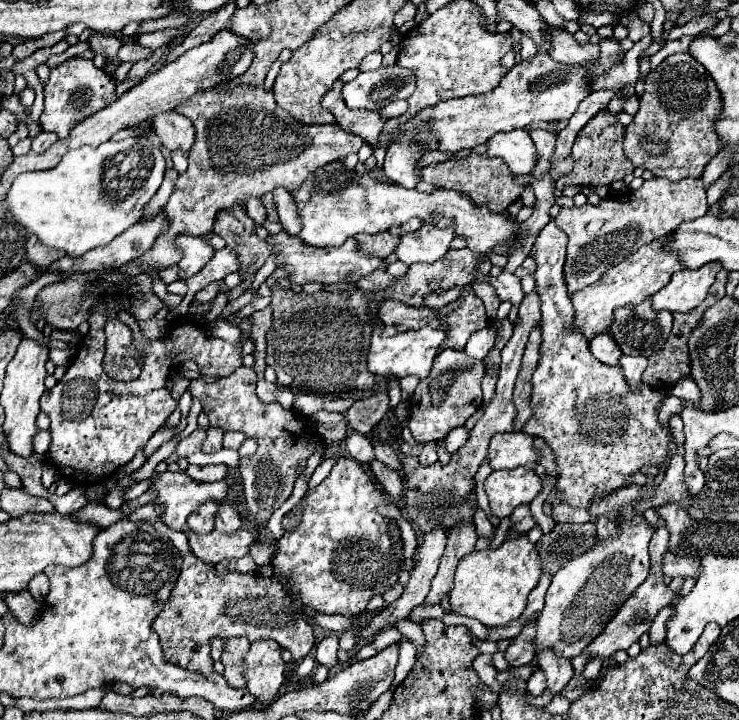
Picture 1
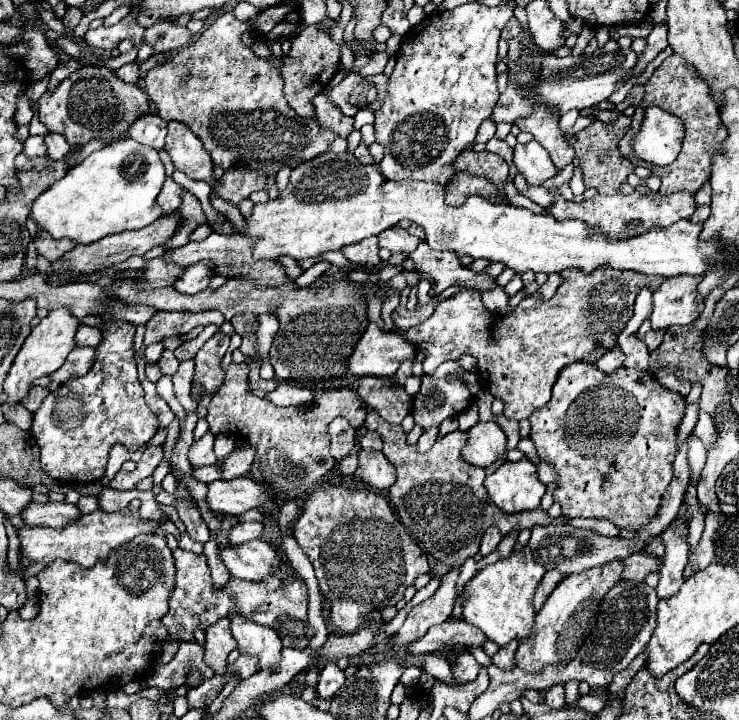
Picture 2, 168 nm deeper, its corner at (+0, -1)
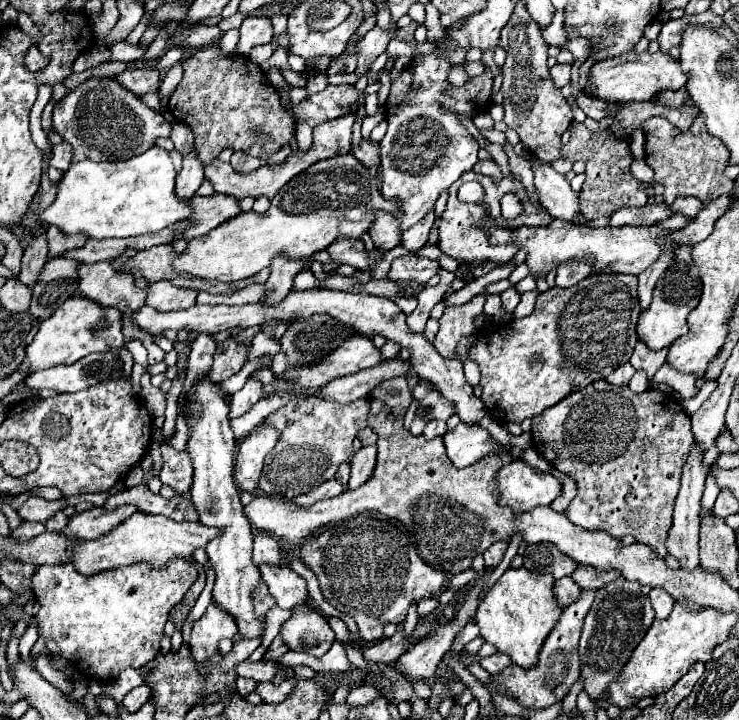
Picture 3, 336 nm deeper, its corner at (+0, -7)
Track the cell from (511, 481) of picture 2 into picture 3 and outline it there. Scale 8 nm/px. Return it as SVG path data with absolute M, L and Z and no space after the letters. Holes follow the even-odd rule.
M521 459L511 461L509 465L505 465L505 467L497 473L497 485L499 485L499 493L501 493L499 503L511 507L515 513L527 513L527 511L531 511L533 507L551 505L551 503L561 495L561 489L563 489L561 483L559 483L551 473L535 471L531 465L527 465L527 463L521 461Z

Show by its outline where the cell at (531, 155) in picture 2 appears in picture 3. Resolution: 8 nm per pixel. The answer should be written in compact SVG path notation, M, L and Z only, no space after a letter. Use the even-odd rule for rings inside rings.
M535 159L533 165L535 173L535 187L541 199L541 205L553 215L555 219L573 221L581 209L579 209L579 193L569 187L569 181L565 175L551 169L551 165Z

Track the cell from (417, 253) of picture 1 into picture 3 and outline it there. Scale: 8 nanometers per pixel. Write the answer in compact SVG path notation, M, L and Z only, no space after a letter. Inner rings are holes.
M377 211L375 219L369 227L369 235L377 247L393 249L399 245L399 233L397 233L397 219L389 215L387 211Z

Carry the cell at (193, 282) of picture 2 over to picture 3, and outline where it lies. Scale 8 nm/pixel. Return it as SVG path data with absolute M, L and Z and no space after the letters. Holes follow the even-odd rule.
M157 281L149 285L145 305L157 309L157 311L179 311L195 305L197 291L193 289L179 289L173 287L169 281Z

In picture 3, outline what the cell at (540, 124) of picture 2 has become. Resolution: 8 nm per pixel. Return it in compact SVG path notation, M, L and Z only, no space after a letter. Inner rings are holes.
M517 1L513 17L501 31L501 47L507 51L503 71L503 95L505 95L505 123L513 129L527 149L541 161L549 163L561 157L561 135L573 123L571 107L561 91L553 85L547 69L547 43L541 37L539 25L529 17L527 7Z

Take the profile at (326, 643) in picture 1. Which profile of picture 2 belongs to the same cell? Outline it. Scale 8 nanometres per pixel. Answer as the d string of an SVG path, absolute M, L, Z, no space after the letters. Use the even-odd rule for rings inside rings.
M327 661L323 665L323 671L321 671L321 677L317 683L317 693L325 699L331 699L343 683L345 683L343 669L339 669L339 665L335 661Z

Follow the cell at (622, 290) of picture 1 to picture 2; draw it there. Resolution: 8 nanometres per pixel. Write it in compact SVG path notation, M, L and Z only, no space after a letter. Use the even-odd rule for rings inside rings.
M597 267L591 273L565 269L561 277L563 283L549 301L543 301L535 293L523 299L511 317L495 319L489 327L479 325L473 317L473 301L479 301L479 291L461 289L441 301L433 315L423 325L411 327L405 337L425 351L423 369L429 375L447 359L459 359L465 353L477 357L477 369L484 386L487 384L489 391L505 403L503 415L523 421L535 409L547 405L561 367L579 359L595 363L609 347L615 347L621 327L633 317L637 291L643 287L657 291L663 281L663 277L617 271L611 267Z

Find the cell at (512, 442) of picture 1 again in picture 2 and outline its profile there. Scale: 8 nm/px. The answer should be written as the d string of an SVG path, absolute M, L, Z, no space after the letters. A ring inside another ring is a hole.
M477 423L469 431L463 457L473 465L489 469L507 451L507 437L497 423Z

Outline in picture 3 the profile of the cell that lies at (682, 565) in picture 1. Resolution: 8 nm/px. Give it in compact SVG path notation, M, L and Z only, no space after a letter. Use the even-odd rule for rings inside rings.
M579 565L571 573L571 579L575 583L579 583L579 587L583 587L583 589L599 589L599 587L607 585L609 581L615 581L617 577L621 577L621 573L617 573L617 569L611 569L609 573L605 573L605 571L587 567L587 565Z

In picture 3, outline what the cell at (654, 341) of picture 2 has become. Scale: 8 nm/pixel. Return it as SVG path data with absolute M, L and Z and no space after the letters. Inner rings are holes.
M641 341L635 345L635 351L633 351L633 357L631 357L631 365L635 369L643 369L649 377L649 387L661 391L661 393L673 393L673 389L669 385L659 385L659 383L653 383L653 375L657 373L657 369L665 363L665 357L667 357L667 349L661 349L659 353L653 353L651 349L645 349L645 345L641 345Z

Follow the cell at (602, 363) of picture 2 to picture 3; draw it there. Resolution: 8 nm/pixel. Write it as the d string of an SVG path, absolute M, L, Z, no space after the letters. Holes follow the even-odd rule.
M625 363L625 365L617 367L617 369L607 377L607 381L613 383L613 385L627 385L629 379L633 377L633 373L635 373L635 369L631 367L631 363Z

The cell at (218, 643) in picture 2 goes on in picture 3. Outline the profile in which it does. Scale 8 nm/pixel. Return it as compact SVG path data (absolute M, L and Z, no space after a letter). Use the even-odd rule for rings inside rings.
M209 605L207 611L193 623L189 647L193 653L193 659L199 663L207 661L213 653L217 653L217 641L223 637L233 637L237 633L237 625L233 621L233 615L219 609L217 605Z

